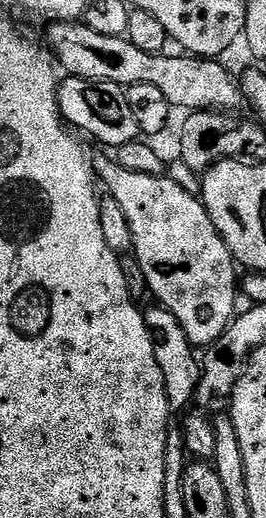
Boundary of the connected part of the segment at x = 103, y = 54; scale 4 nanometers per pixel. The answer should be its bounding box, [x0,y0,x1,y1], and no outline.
[46,23,245,111]

